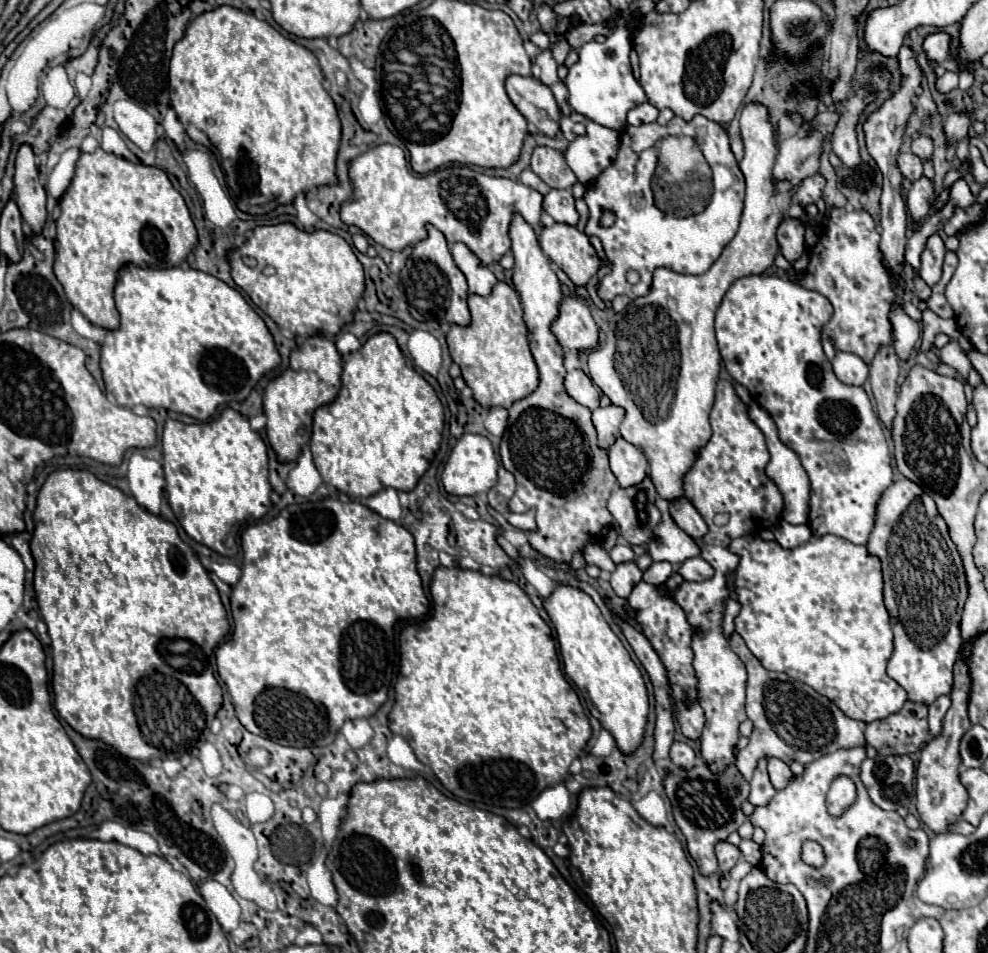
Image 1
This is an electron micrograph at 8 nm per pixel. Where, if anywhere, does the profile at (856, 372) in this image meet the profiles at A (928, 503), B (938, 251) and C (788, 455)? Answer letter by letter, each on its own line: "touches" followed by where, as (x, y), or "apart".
A: apart
B: apart
C: apart

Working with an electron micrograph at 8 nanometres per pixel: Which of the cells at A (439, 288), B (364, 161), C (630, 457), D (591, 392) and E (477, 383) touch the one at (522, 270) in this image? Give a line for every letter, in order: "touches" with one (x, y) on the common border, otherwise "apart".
A: apart
B: touches (510, 222)
C: touches (611, 469)
D: touches (570, 396)
E: touches (529, 346)

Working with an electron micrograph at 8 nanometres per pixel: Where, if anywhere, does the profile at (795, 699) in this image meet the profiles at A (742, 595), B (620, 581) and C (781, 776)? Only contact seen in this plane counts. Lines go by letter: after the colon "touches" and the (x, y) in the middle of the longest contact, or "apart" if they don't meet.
A: touches (797, 680)
B: apart
C: touches (780, 759)

